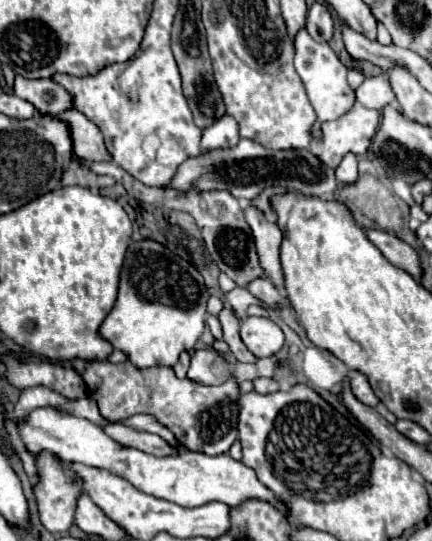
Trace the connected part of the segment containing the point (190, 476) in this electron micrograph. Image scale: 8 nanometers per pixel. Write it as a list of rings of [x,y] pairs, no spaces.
[[[36,408],[28,416],[28,422],[18,428],[20,436],[26,444],[26,448],[32,454],[38,454],[42,450],[52,452],[58,460],[62,462],[82,462],[94,468],[104,468],[110,470],[112,474],[118,474],[132,482],[138,490],[144,494],[152,494],[162,500],[170,500],[178,506],[186,508],[196,508],[206,502],[218,500],[228,506],[238,506],[240,502],[248,498],[260,498],[270,504],[274,504],[284,516],[288,514],[286,506],[276,500],[276,496],[256,478],[254,470],[244,466],[242,462],[234,460],[230,454],[220,454],[220,456],[204,456],[200,452],[186,452],[182,450],[180,456],[166,456],[158,458],[146,452],[140,452],[136,448],[120,446],[114,442],[106,432],[92,424],[90,420],[76,418],[72,414],[60,412],[56,408]]]

